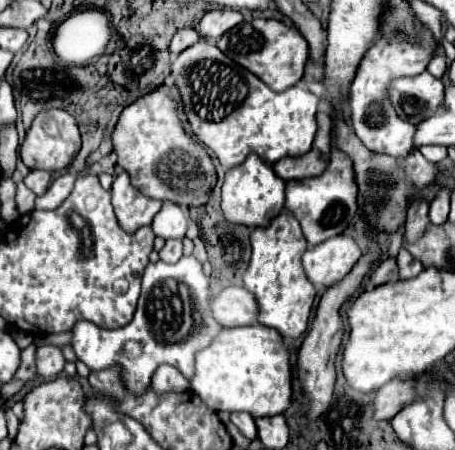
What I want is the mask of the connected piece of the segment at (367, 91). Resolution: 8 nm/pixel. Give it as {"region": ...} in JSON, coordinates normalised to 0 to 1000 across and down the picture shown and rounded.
{"region":[[[912,40],[912,76],[868,80],[868,89],[842,89],[837,80],[798,124],[785,151],[785,169],[771,187],[767,231],[771,231],[771,276],[780,284],[780,298],[815,338],[886,351],[899,347],[903,333],[912,329],[908,298],[916,280],[877,267],[868,240],[859,240],[859,222],[851,222],[851,187],[859,187],[859,178],[873,178],[877,169],[925,164],[938,151],[943,133],[956,124],[960,102],[965,93],[956,89],[956,80],[947,80],[947,71],[930,62],[930,49]]]}

